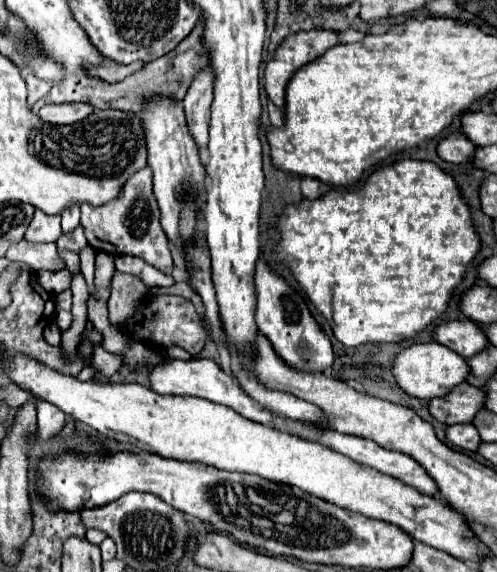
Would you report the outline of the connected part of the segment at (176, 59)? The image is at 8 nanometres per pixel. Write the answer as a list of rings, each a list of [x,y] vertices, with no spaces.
[[[202,20],[194,26],[190,36],[182,40],[170,54],[146,64],[142,70],[130,74],[126,80],[116,82],[116,84],[106,84],[98,78],[92,78],[90,74],[76,74],[76,76],[66,76],[60,84],[56,84],[50,90],[50,102],[54,104],[64,104],[64,102],[86,102],[94,110],[126,110],[126,112],[140,112],[142,110],[142,100],[150,96],[168,96],[174,100],[182,100],[188,92],[188,86],[194,78],[194,74],[206,66],[206,52],[200,52],[202,48]]]

